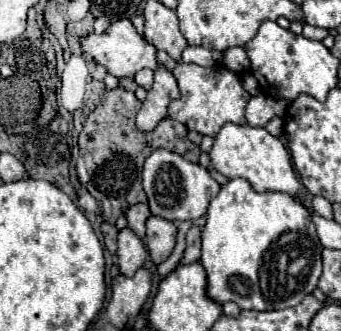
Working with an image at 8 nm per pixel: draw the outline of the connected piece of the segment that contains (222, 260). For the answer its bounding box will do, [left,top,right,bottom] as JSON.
[201,177,321,311]

